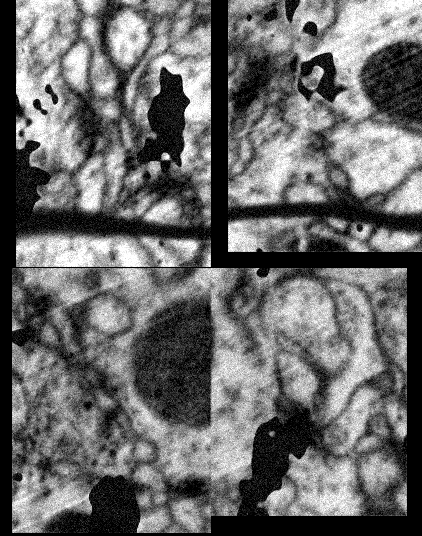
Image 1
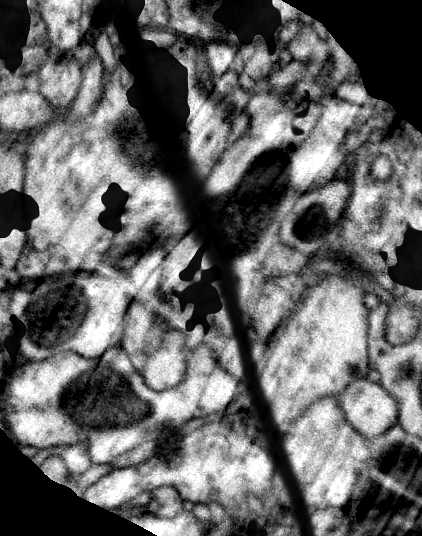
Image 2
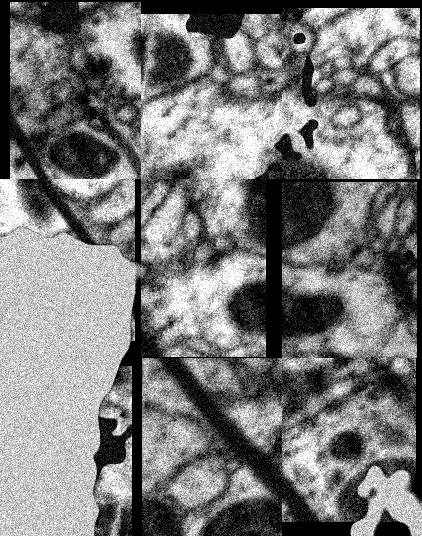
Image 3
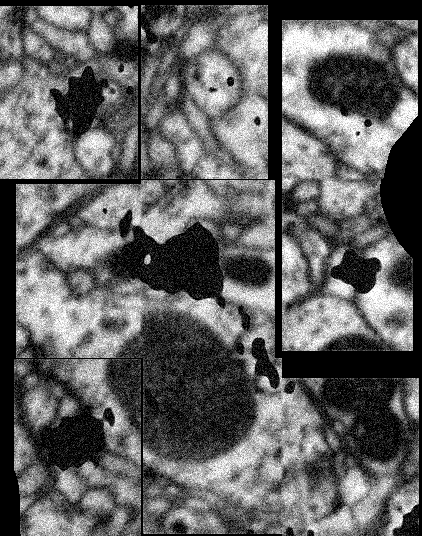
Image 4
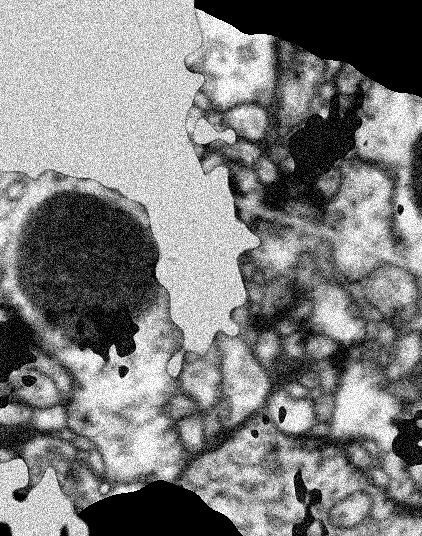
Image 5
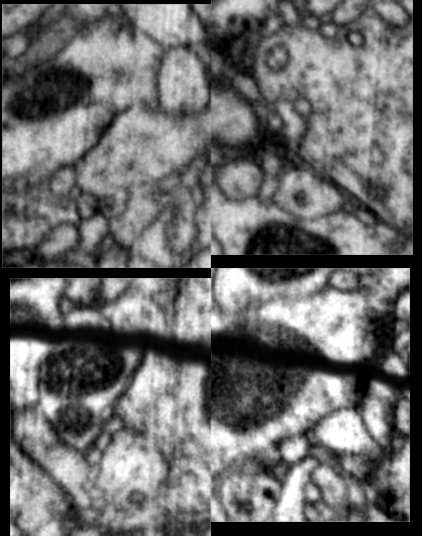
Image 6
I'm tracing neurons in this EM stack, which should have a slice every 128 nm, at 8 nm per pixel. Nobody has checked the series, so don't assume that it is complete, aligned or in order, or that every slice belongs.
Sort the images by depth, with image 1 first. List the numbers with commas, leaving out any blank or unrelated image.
1, 5, 4, 6, 2, 3

